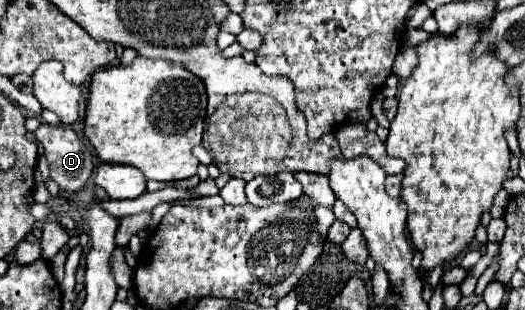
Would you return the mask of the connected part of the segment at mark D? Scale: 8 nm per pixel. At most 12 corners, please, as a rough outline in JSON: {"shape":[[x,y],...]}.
{"shape":[[41,124],[51,180],[79,192],[93,172],[93,150],[69,126]]}

